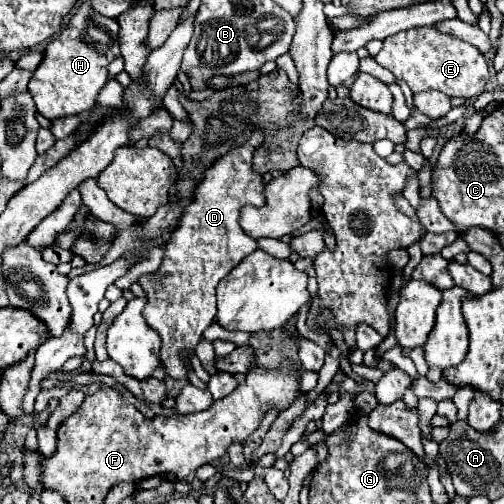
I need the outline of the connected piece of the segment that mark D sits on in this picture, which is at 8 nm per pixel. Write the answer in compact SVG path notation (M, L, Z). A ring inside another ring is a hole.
M254 131L248 143L220 157L220 161L204 173L204 181L196 189L192 205L184 211L180 225L166 243L166 257L158 275L168 277L158 285L152 285L152 275L142 275L138 279L148 293L144 319L162 339L158 355L166 375L172 379L188 379L192 371L190 355L196 353L198 343L204 339L204 331L216 321L218 283L258 247L258 241L244 233L238 217L242 205L262 207L266 203L264 181L252 171L252 153L260 143L262 133Z

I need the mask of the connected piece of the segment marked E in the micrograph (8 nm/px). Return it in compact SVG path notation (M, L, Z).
M416 27L408 31L400 31L388 39L384 39L382 51L376 55L376 63L384 69L392 71L396 77L404 79L412 93L438 89L448 97L478 97L490 79L488 61L480 49L460 39L452 39L450 35L436 33L434 27Z

